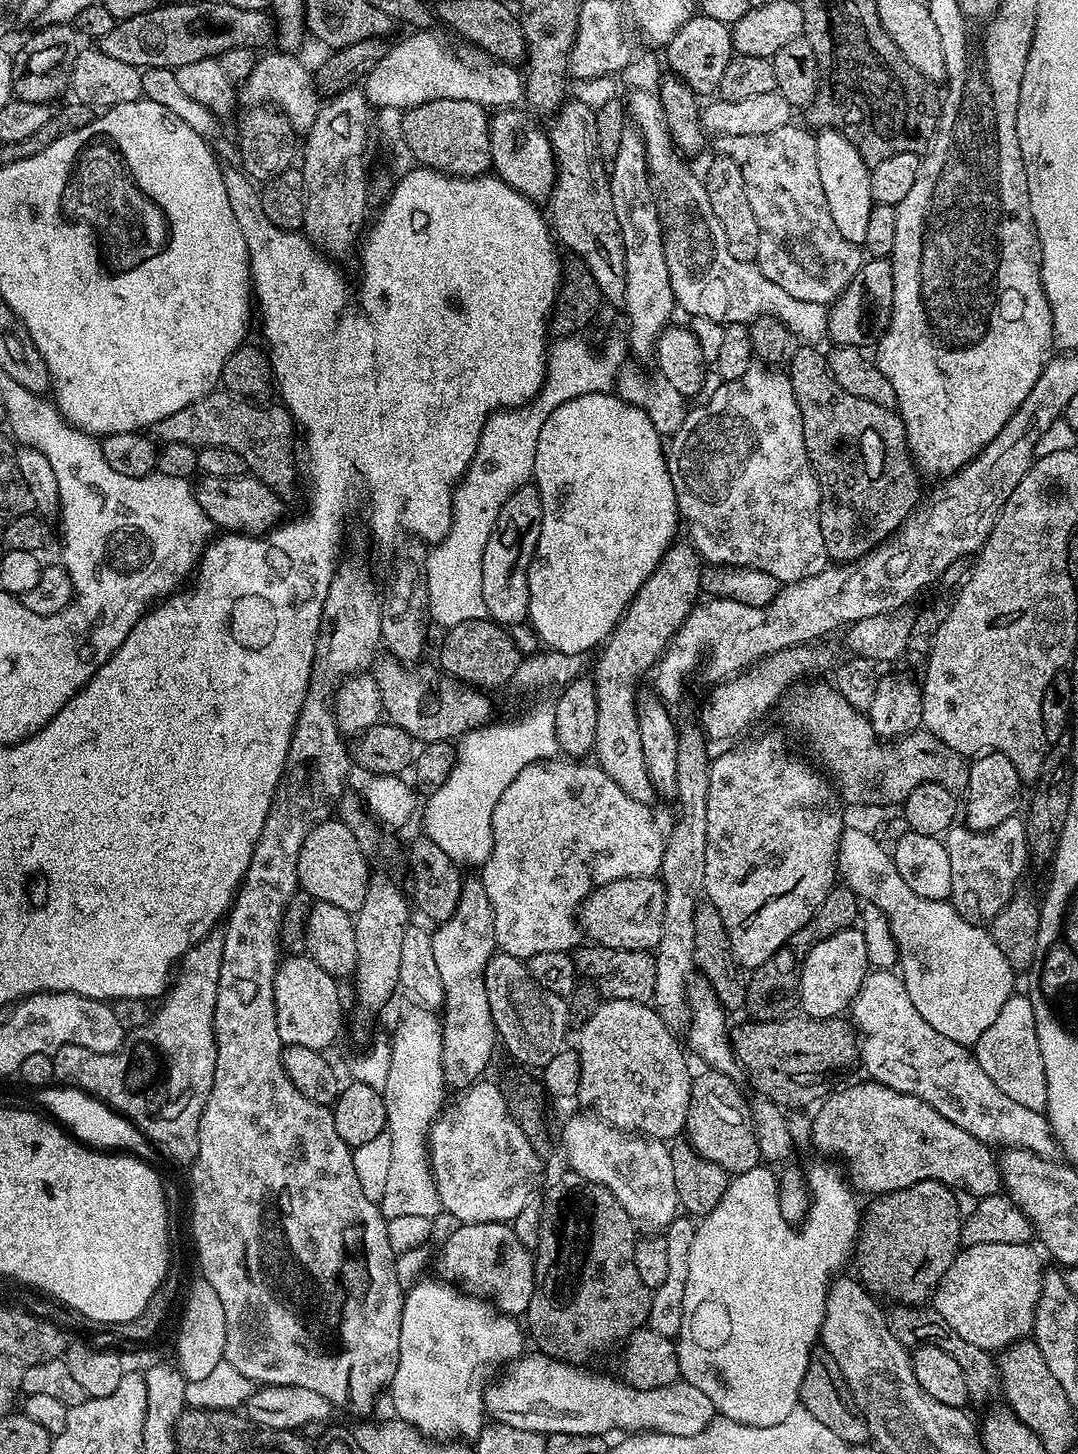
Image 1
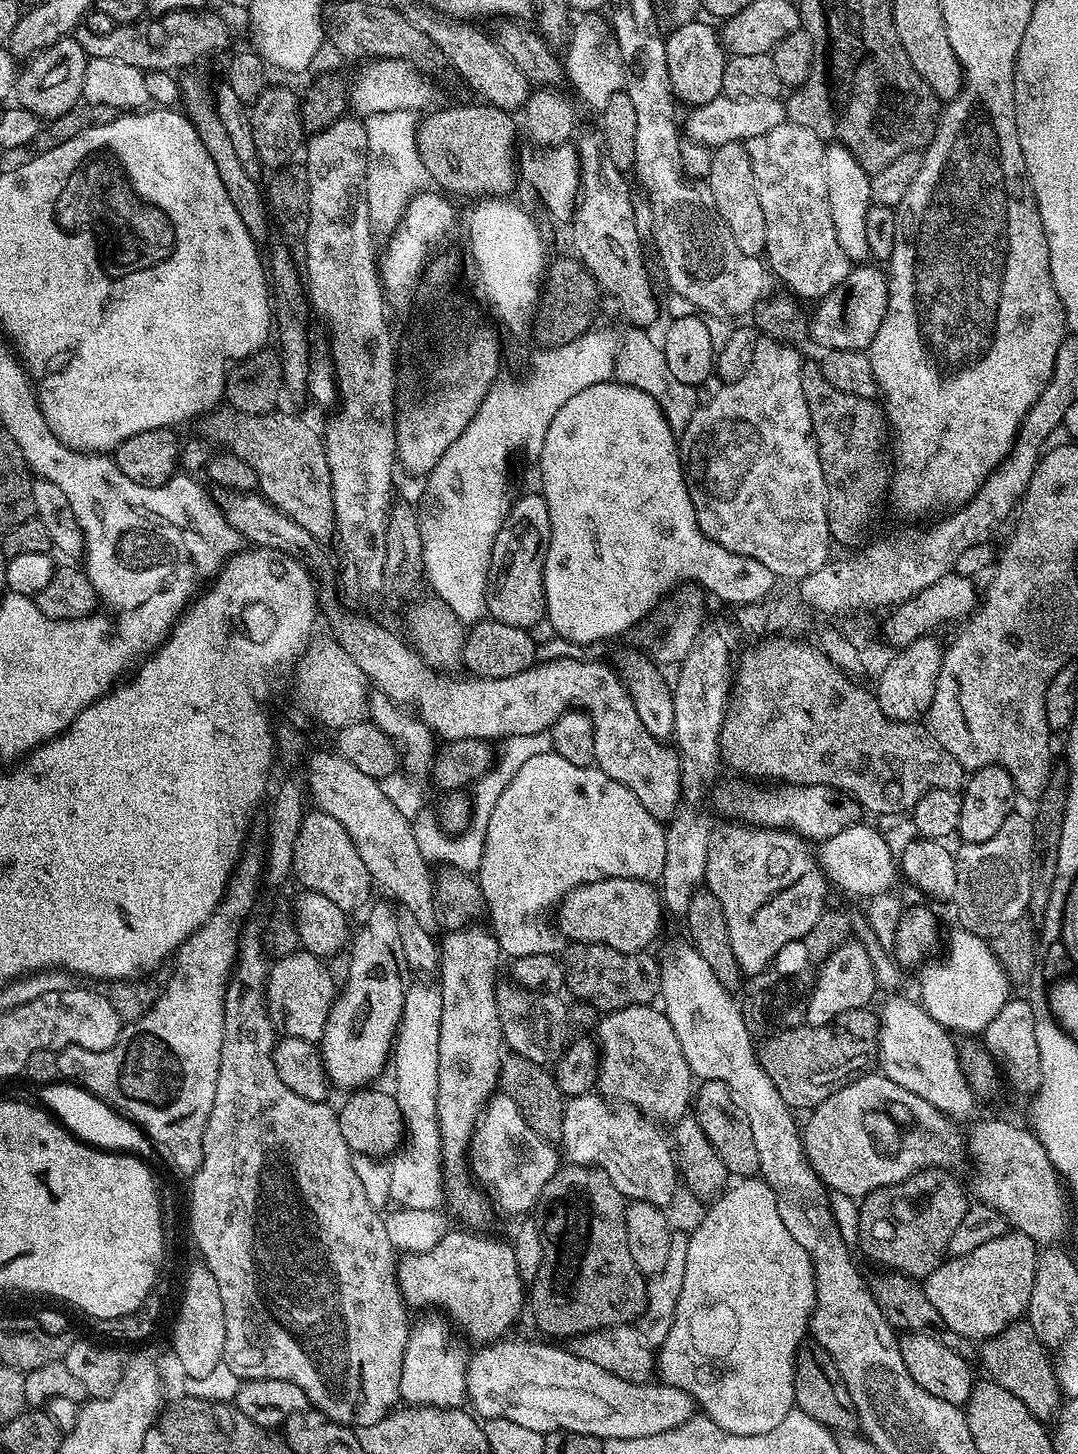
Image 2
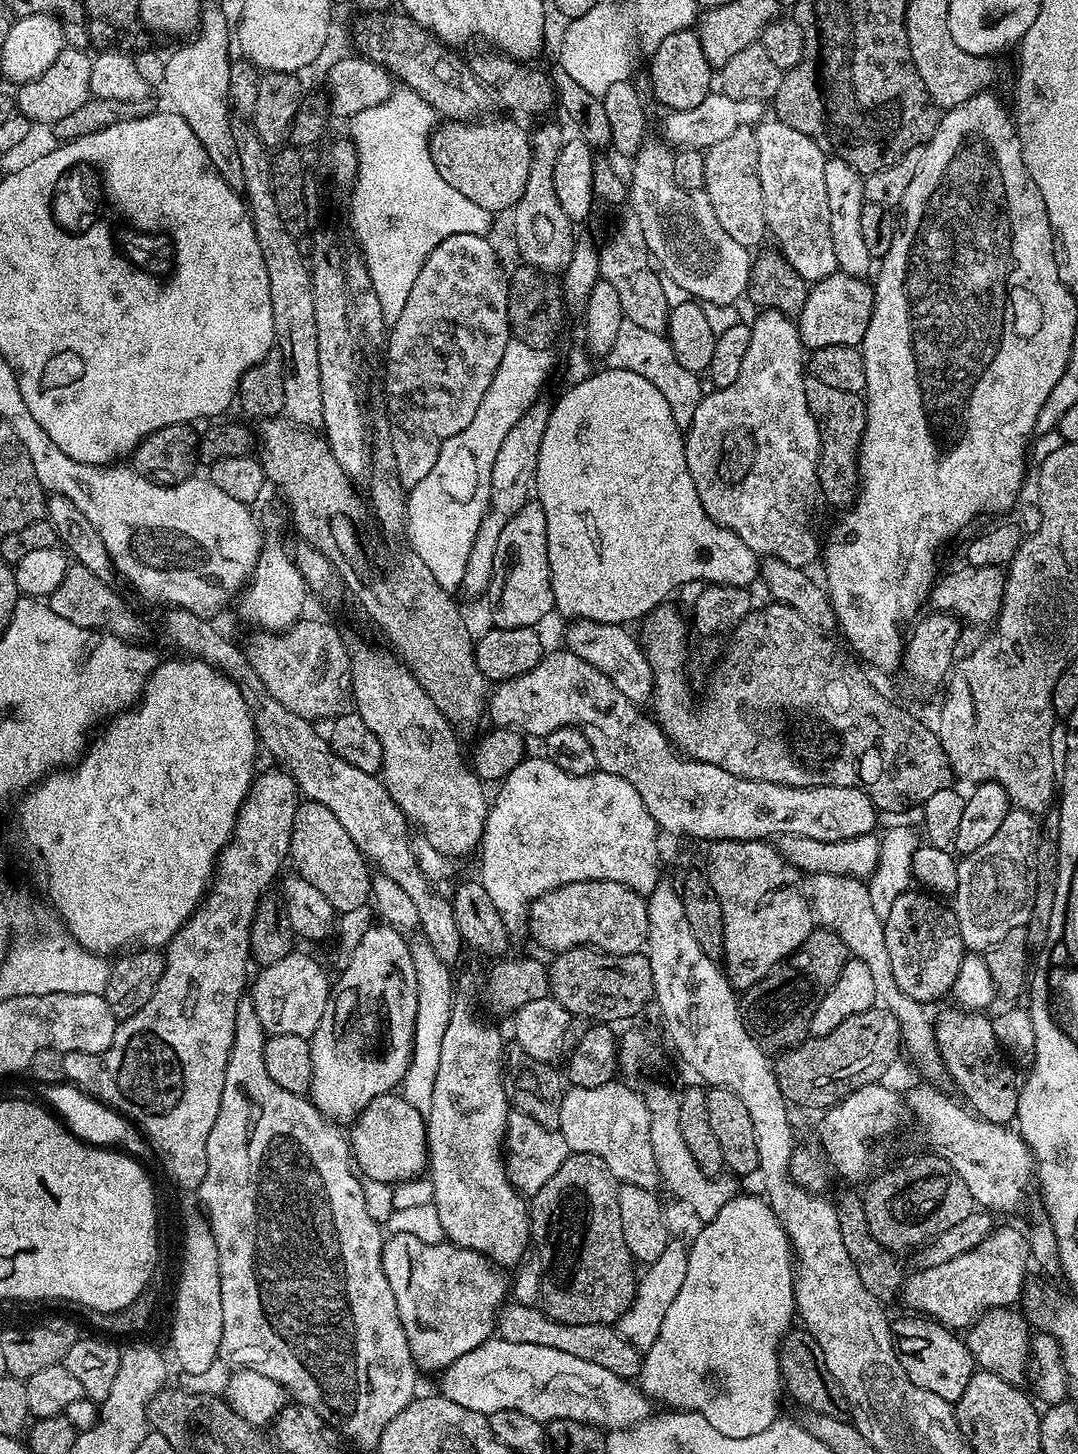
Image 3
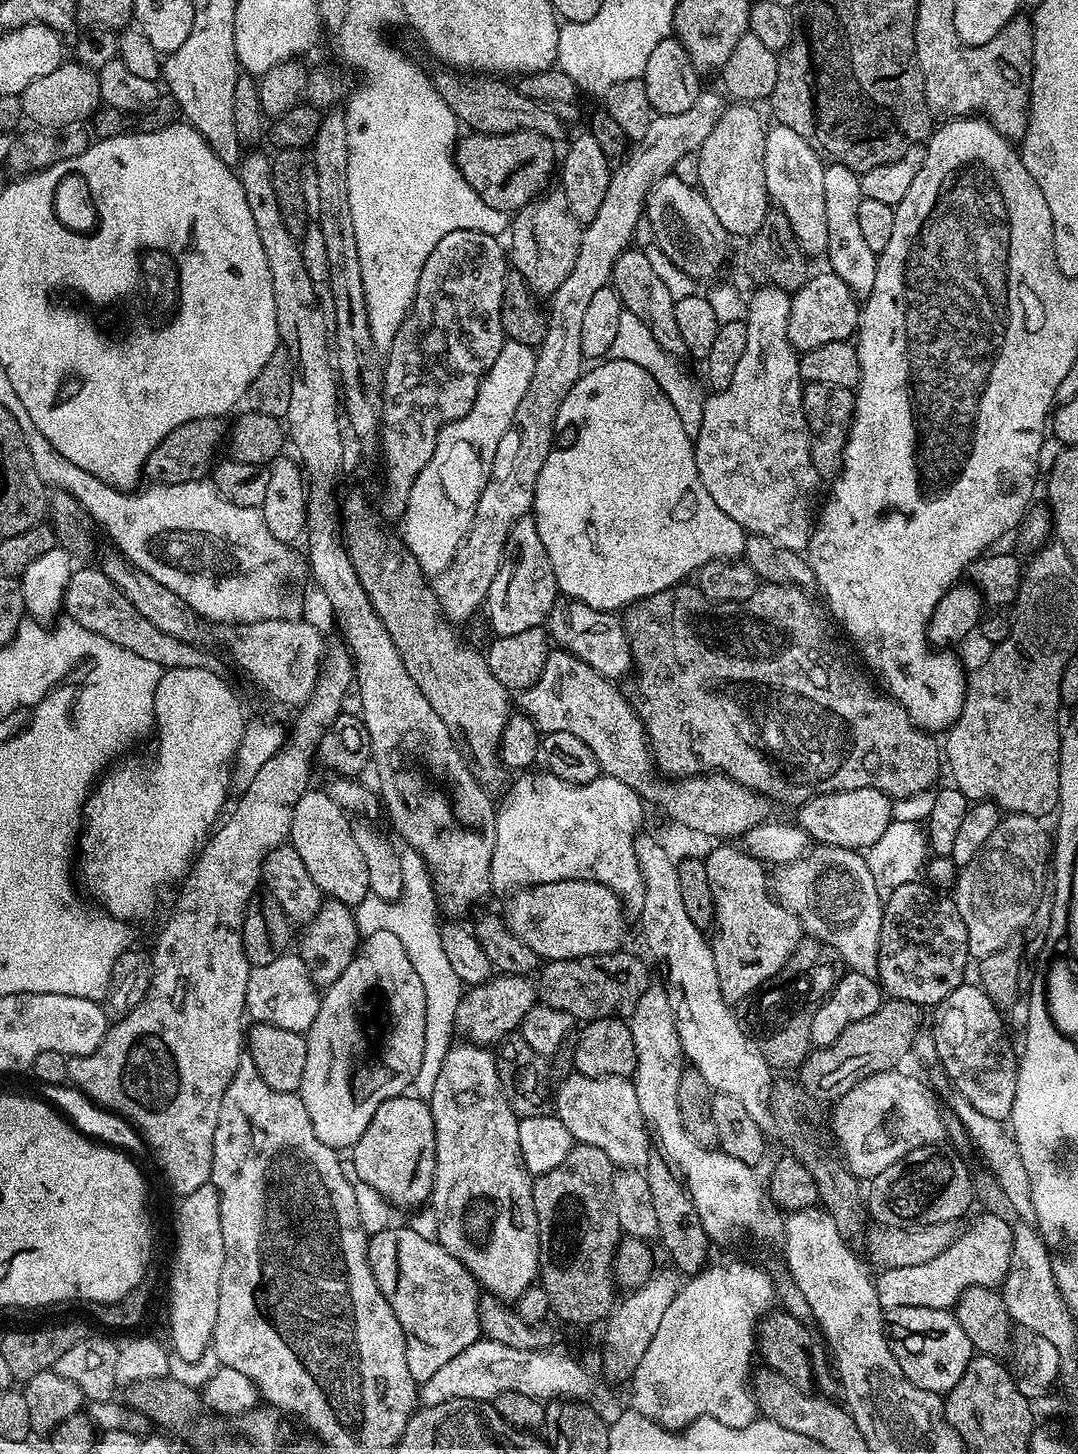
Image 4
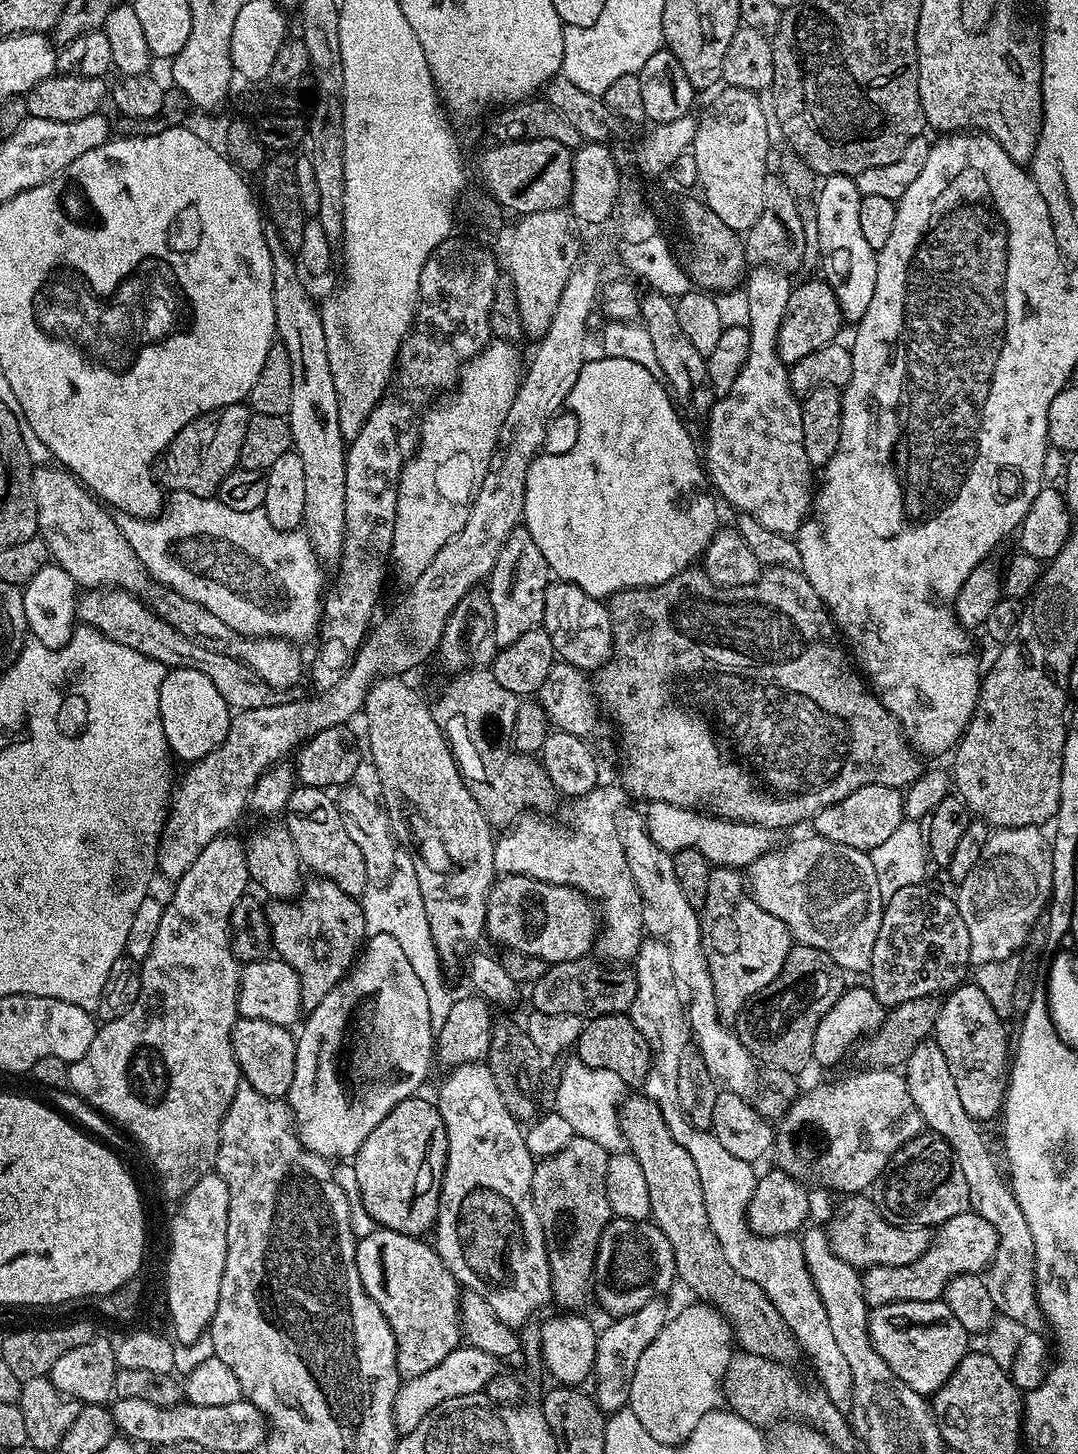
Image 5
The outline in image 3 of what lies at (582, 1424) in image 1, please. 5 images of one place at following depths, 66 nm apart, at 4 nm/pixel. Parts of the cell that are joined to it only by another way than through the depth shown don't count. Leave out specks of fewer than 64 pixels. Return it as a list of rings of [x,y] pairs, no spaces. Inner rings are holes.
[[[499,1338],[487,1340],[443,1369],[440,1378],[439,1395],[450,1402],[458,1402],[458,1406],[466,1406],[466,1410],[485,1414],[513,1409],[541,1422],[577,1420],[594,1424],[601,1430],[619,1430],[642,1423],[654,1412],[653,1401],[632,1380],[623,1380],[618,1374],[606,1370],[606,1366],[594,1366],[594,1362],[574,1358],[574,1354],[566,1354],[563,1350],[554,1350],[550,1346],[526,1346],[526,1342],[506,1342]]]

